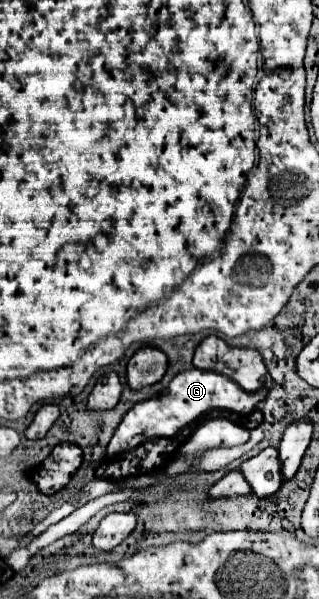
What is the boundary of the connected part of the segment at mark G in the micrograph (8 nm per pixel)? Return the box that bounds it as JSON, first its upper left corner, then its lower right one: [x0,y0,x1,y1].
[107,369,267,455]

